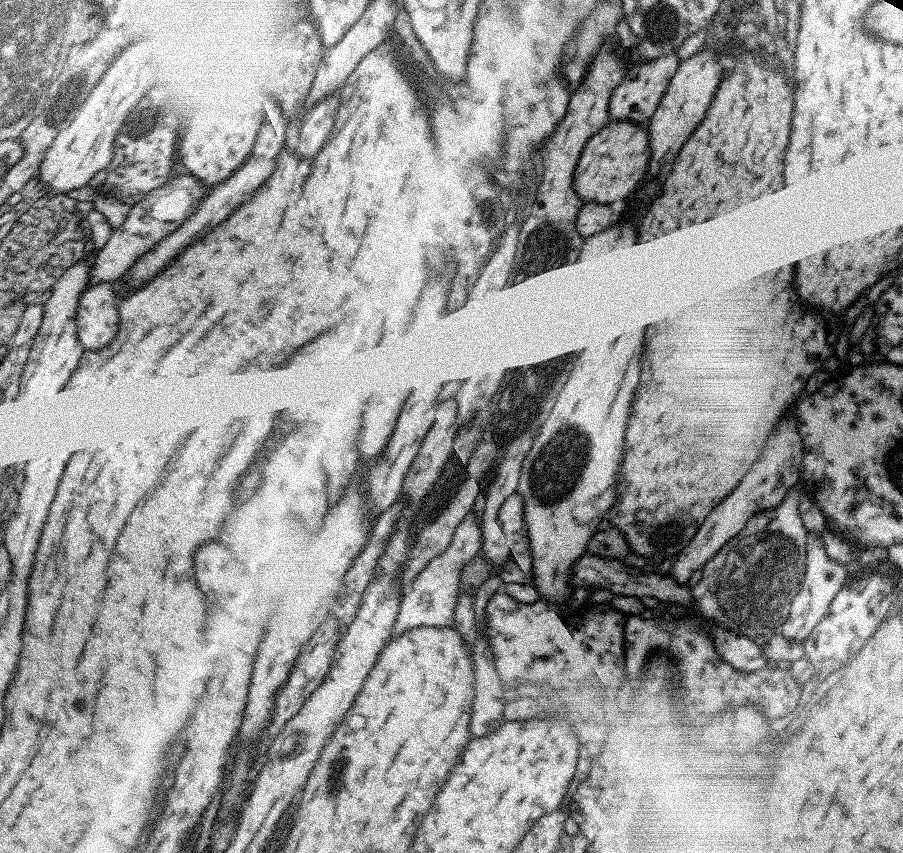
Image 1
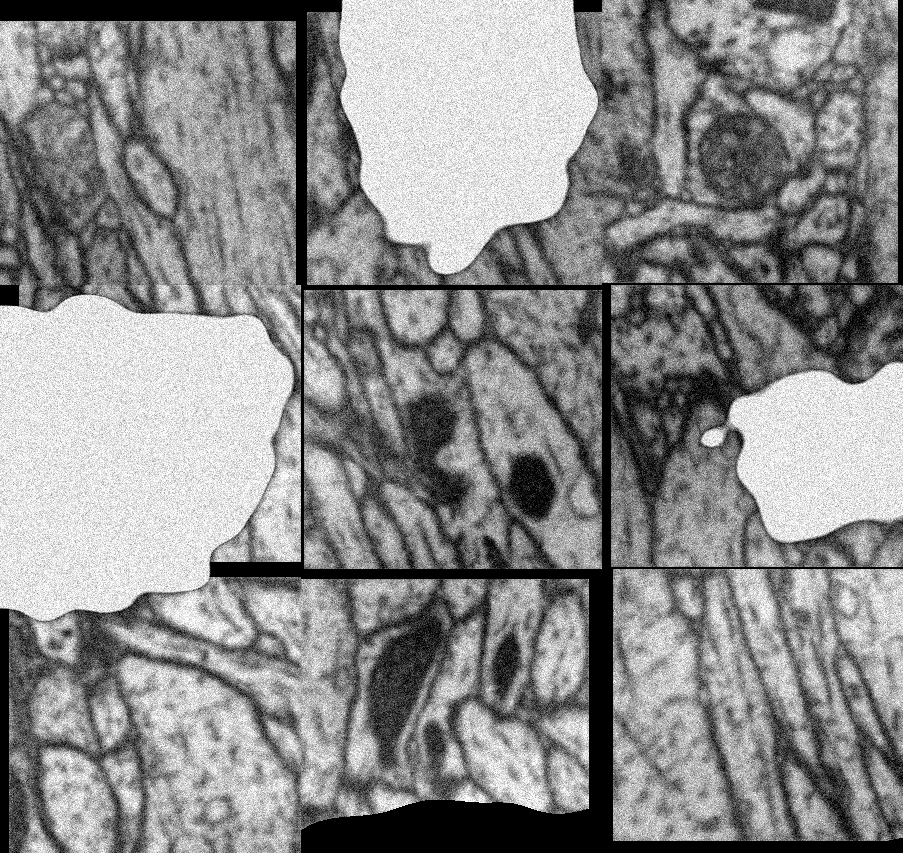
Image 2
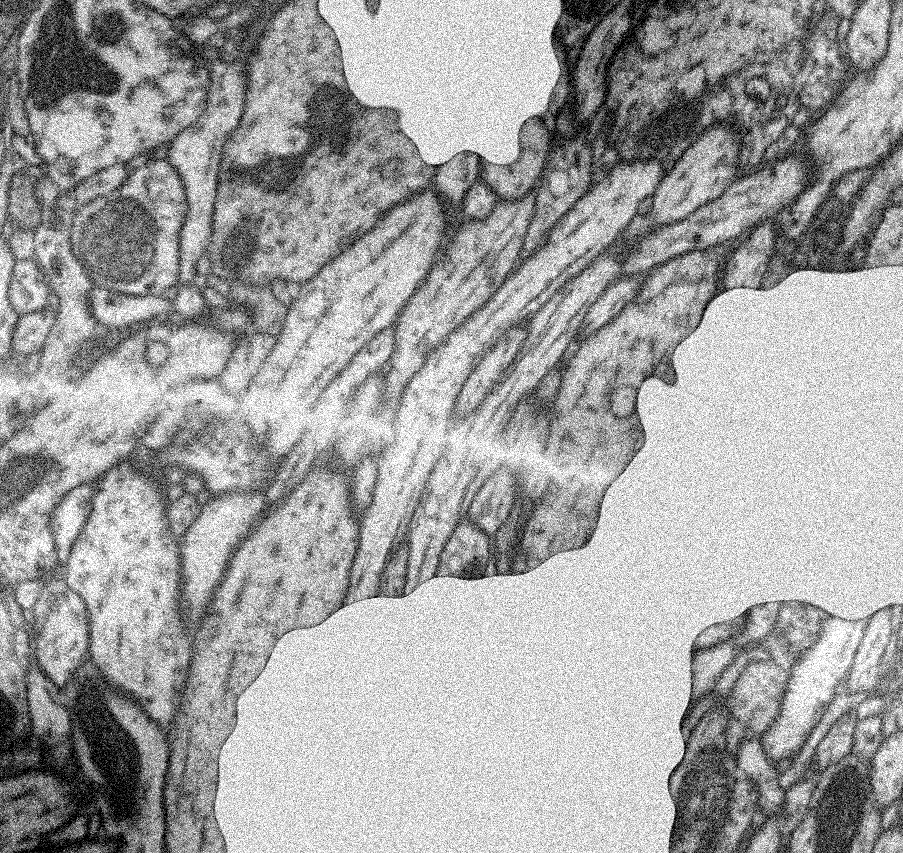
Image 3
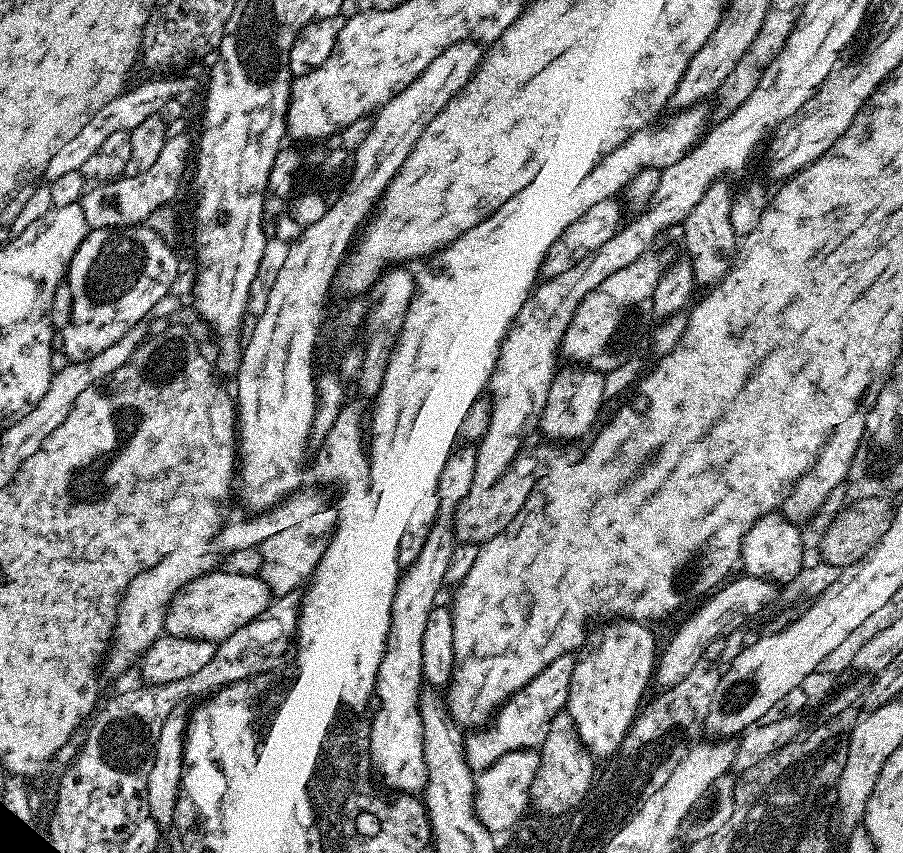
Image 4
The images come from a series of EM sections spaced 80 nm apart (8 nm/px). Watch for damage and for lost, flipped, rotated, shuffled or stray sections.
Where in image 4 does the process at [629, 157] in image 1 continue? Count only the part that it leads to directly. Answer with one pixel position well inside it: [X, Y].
[216, 606]

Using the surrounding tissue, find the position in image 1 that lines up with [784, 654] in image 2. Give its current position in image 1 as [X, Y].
[253, 772]

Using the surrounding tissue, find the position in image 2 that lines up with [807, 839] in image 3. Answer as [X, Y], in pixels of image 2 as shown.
[325, 99]

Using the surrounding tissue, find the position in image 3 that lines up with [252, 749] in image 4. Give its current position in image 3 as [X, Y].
[659, 93]

